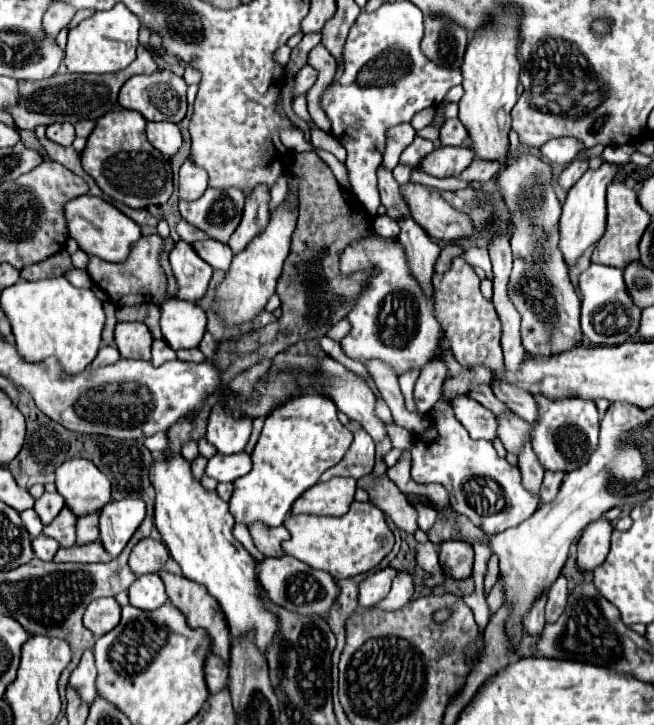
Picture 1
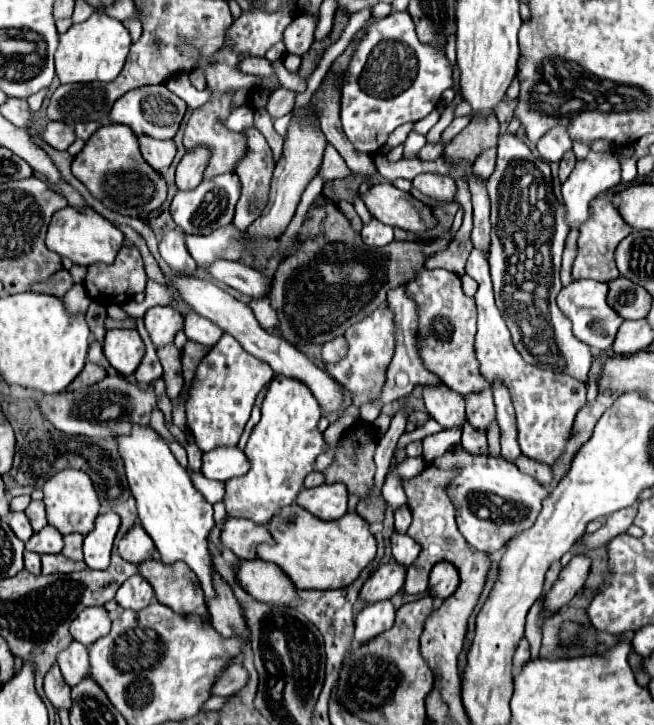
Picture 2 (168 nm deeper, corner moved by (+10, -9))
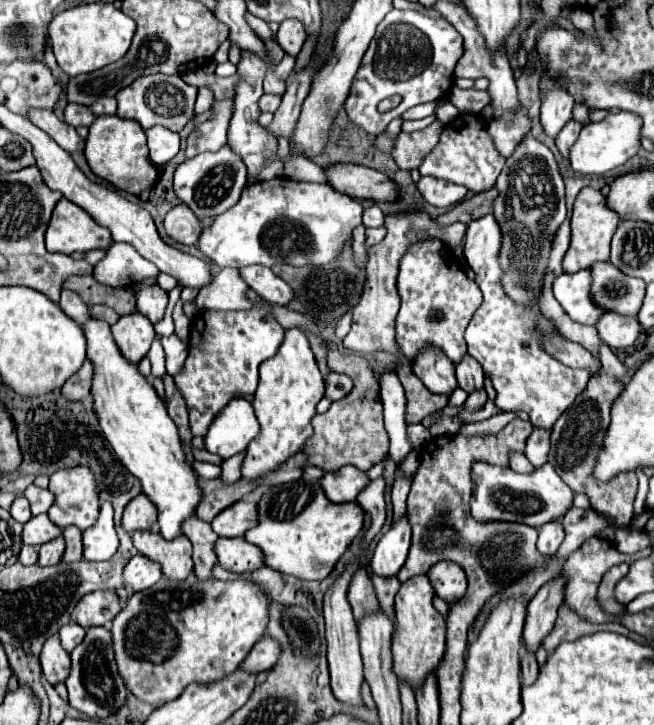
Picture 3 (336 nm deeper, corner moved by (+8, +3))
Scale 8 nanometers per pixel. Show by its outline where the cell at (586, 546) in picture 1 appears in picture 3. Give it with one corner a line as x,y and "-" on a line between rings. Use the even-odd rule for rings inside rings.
559,574
557,578
545,582
539,588
539,592
529,600
523,642
533,652
539,648
543,638
551,632
557,620
557,610
563,604
563,596
565,596
565,580

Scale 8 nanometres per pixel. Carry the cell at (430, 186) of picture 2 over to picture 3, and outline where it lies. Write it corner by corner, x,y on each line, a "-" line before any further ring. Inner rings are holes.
421,176
417,182
419,192
423,194
423,198
439,208
447,208
451,204
461,202
467,196
467,188
447,182
447,180
439,180
435,176

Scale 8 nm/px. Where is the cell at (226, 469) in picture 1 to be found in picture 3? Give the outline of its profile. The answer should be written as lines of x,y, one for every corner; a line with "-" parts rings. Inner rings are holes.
231,400
211,424
205,436
205,450
227,460
247,450
247,444
259,436
259,422
253,406
243,400

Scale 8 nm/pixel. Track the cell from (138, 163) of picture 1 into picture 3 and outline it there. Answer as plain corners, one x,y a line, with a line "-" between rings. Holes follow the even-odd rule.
99,116
89,126
89,136
85,140
83,154
95,176
99,176
99,178
111,182
115,188
125,190
135,196
149,192
159,178
157,166
151,164
151,160
149,160
145,132
133,120
121,120
119,116

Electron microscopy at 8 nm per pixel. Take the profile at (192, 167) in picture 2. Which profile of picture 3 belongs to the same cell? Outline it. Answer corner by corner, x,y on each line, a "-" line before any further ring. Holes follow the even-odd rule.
215,100
213,110
213,116
189,134
185,158
197,156
199,152
217,152
221,146
227,144
227,128
233,112
233,100

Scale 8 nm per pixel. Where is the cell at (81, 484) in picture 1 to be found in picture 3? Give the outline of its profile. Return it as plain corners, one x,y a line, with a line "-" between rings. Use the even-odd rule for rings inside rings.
75,466
75,468
63,468
55,472
49,478
49,490
55,494
55,504
49,508
49,518
59,526
77,526
81,530
87,530
97,522
99,516
99,488
95,482
95,474
87,466

